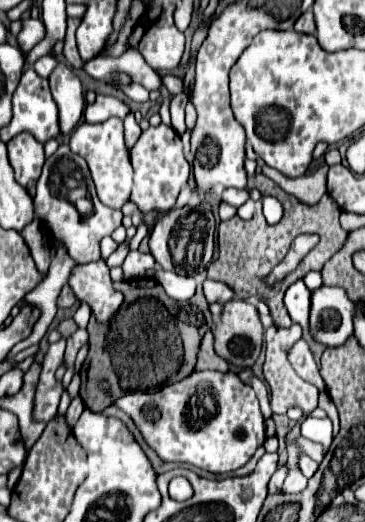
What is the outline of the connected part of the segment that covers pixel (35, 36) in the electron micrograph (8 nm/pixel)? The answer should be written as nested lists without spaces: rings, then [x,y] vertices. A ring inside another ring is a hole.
[[[21,20],[21,32],[17,34],[17,44],[21,52],[29,52],[45,36],[45,26],[41,20]]]

